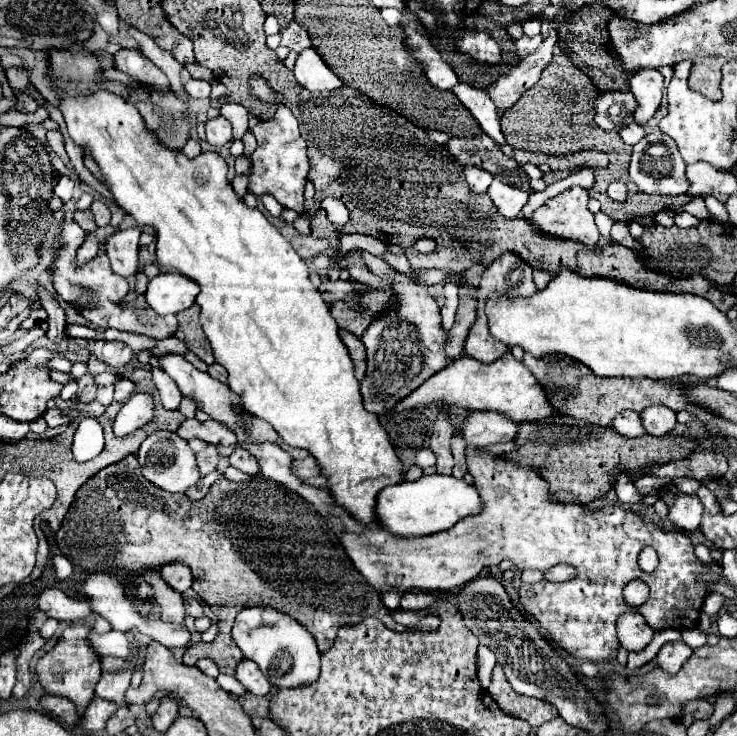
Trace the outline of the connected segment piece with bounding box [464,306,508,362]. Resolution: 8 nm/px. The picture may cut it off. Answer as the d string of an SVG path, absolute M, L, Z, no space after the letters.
M478 306L476 324L470 328L470 334L466 338L464 348L466 348L466 354L470 358L476 358L480 362L494 362L502 354L508 352L508 348L504 344L496 342L496 338L492 338L492 334L488 332L486 316L484 316L484 306Z

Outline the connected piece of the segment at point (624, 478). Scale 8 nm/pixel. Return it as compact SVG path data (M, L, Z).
M620 472L620 474L616 474L616 480L614 480L612 488L614 488L614 492L616 492L616 496L618 496L618 500L620 500L622 504L644 502L644 504L652 506L652 504L658 500L658 496L640 496L638 490L634 488L632 476L630 476L628 472Z

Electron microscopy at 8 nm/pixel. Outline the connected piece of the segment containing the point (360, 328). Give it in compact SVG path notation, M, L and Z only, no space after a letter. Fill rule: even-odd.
M366 288L360 298L350 298L346 302L332 302L330 312L340 328L350 330L356 336L368 328L368 324L376 318L378 312L390 304L390 290L388 288Z

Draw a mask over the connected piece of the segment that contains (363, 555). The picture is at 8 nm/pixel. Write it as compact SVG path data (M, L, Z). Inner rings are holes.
M468 446L468 470L474 476L474 486L484 502L482 510L474 516L466 516L450 530L436 532L432 536L422 536L420 540L392 540L392 536L384 536L378 526L372 524L368 532L362 536L356 534L340 534L342 544L354 562L356 570L364 574L364 578L382 592L388 586L398 586L402 592L410 588L420 590L452 590L456 586L464 586L466 582L474 580L484 566L496 566L502 560L512 560L518 570L548 570L554 564L568 562L574 564L578 574L570 582L554 584L554 582L539 582L537 584L522 583L519 588L520 604L526 618L530 618L548 640L566 650L574 658L584 660L612 660L616 658L616 652L620 648L618 636L616 636L616 620L628 612L628 606L622 600L622 588L634 580L640 578L650 586L650 600L640 606L640 614L646 618L648 626L654 630L662 628L694 628L698 624L700 608L706 598L704 586L698 586L696 580L718 580L718 574L706 572L704 564L696 558L694 546L688 536L676 534L676 532L664 532L662 526L644 516L638 516L630 512L624 506L606 506L598 510L588 510L586 506L576 504L554 504L550 500L548 484L542 476L538 476L534 470L522 468L518 464L506 462L500 456L484 454L478 448ZM644 546L652 546L658 556L660 564L652 574L644 574L638 566L638 554Z

